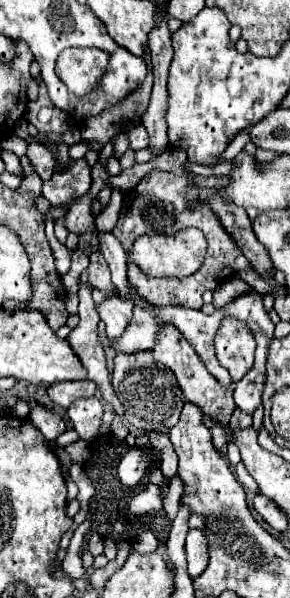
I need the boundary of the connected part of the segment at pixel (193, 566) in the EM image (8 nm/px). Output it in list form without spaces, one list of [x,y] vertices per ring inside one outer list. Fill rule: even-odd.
[[[190,530],[186,536],[186,558],[190,578],[198,578],[208,566],[208,544],[202,530]]]

